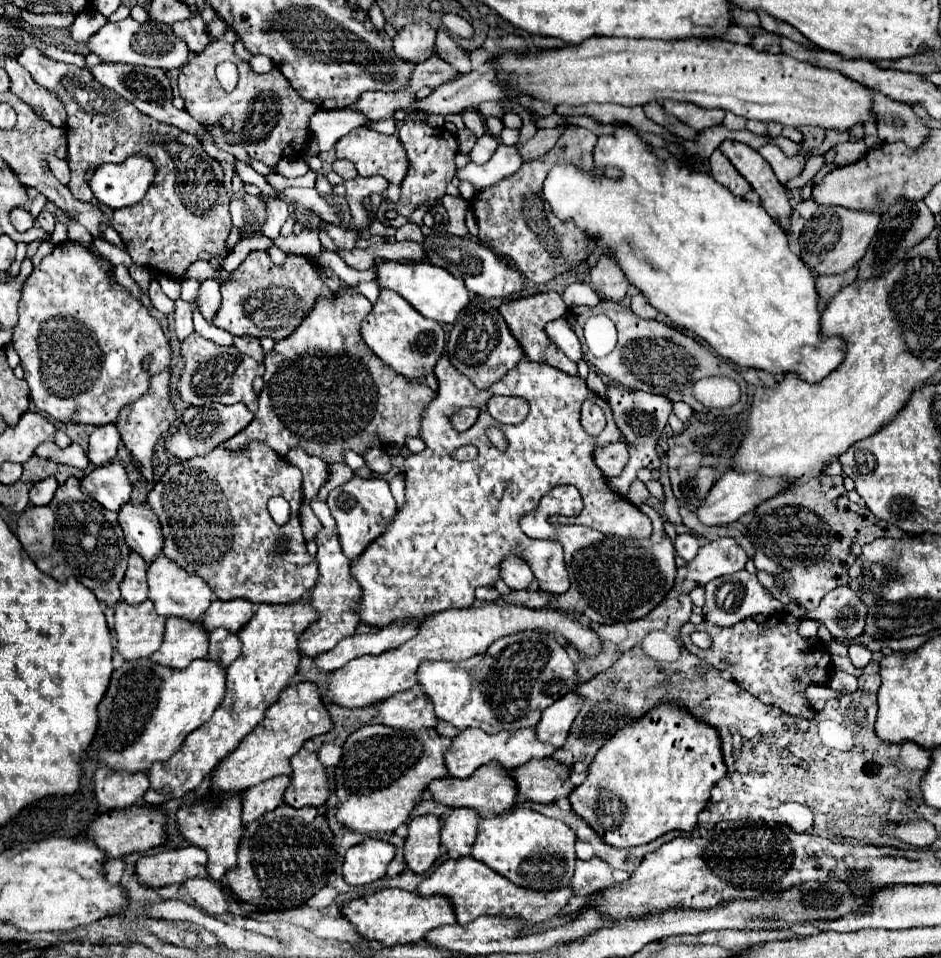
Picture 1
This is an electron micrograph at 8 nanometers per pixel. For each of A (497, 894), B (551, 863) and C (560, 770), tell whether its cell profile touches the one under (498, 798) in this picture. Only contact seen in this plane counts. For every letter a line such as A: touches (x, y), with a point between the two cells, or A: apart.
A: apart
B: touches (499, 814)
C: touches (514, 781)

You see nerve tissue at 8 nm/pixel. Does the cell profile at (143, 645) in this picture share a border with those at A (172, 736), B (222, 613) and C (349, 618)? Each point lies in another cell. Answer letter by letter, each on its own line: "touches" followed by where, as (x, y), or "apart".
A: touches (138, 658)
B: apart
C: apart

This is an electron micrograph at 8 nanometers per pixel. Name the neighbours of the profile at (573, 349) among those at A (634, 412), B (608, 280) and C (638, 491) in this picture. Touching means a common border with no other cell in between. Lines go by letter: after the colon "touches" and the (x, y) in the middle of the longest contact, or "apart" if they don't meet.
A: apart
B: apart
C: apart

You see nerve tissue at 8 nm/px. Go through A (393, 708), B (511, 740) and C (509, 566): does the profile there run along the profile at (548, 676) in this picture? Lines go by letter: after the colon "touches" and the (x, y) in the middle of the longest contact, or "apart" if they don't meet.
A: touches (429, 700)
B: touches (498, 732)
C: apart

